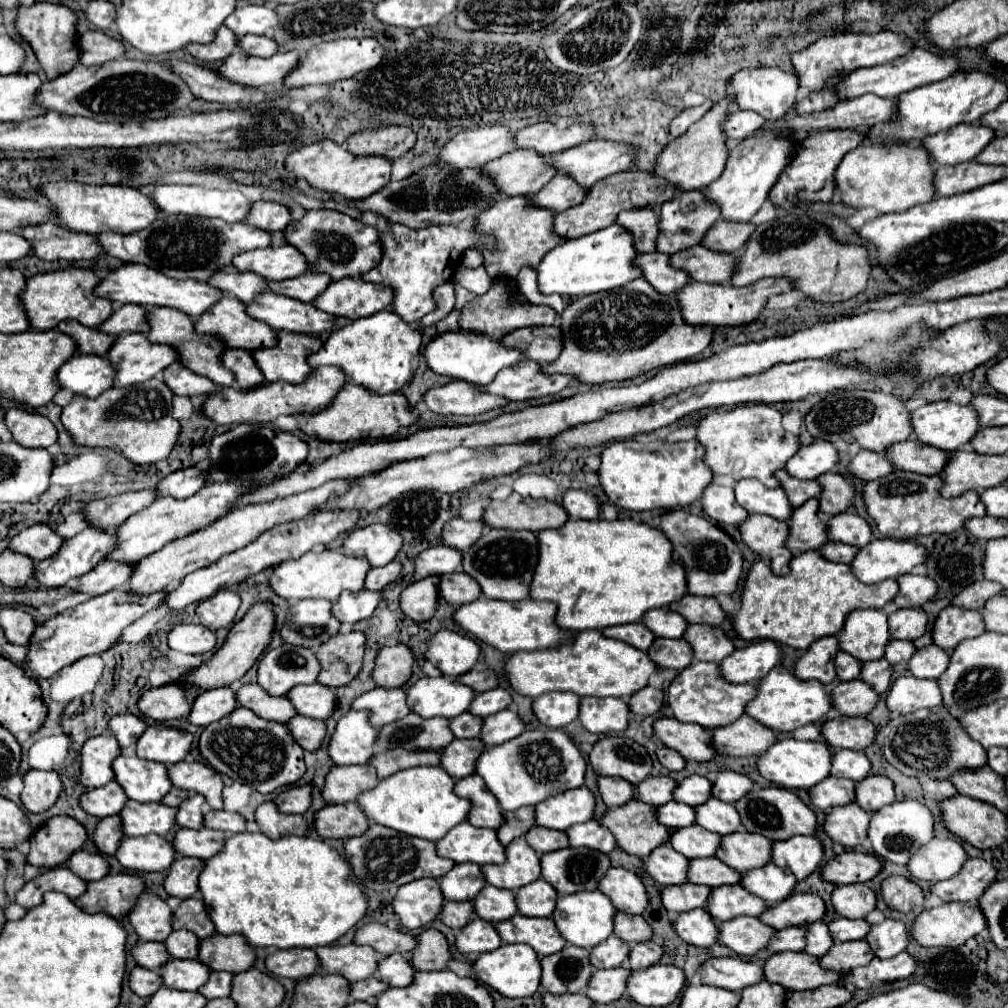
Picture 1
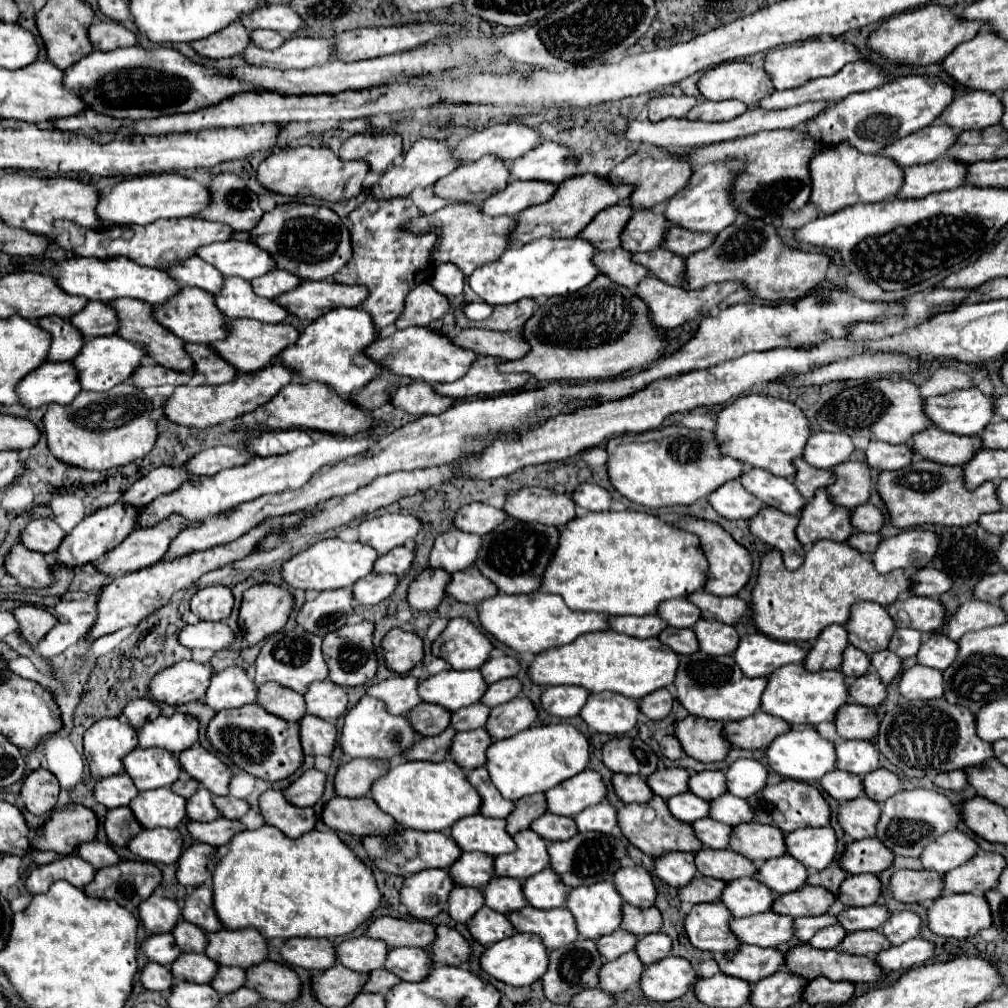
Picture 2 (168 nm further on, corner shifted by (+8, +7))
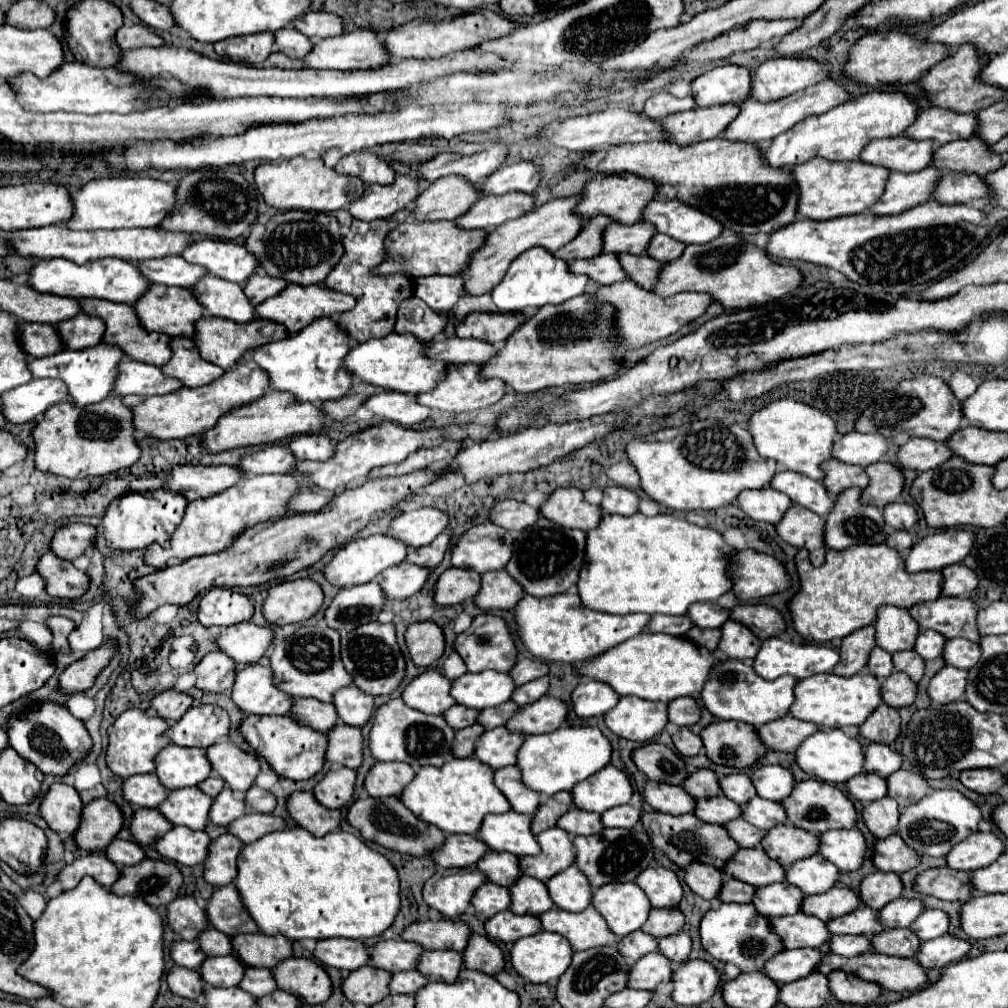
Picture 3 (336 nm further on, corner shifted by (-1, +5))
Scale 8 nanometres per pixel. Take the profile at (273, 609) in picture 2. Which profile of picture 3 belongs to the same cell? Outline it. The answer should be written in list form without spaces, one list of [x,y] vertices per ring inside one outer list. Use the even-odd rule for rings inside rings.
[[[297,579],[297,581],[283,581],[269,589],[269,597],[263,603],[263,615],[269,623],[275,625],[289,625],[289,623],[301,623],[309,617],[317,615],[323,605],[323,591],[313,579]]]

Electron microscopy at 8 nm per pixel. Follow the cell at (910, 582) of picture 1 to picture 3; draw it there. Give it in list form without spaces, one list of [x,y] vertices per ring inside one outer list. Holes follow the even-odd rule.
[[[949,565],[943,569],[943,593],[949,597],[965,597],[977,587],[977,575],[965,565]]]

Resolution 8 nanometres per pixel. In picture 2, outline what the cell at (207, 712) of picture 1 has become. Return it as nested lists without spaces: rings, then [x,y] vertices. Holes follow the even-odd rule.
[[[228,667],[216,673],[210,679],[208,691],[204,695],[204,703],[214,711],[242,707],[254,701],[256,701],[256,685],[246,677],[246,671],[238,667]]]

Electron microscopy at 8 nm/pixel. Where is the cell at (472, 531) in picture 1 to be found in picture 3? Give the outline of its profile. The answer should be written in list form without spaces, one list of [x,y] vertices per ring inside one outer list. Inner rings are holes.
[[[505,499],[495,505],[489,519],[495,525],[501,525],[505,529],[519,531],[519,529],[527,529],[529,525],[533,525],[539,517],[541,517],[541,511],[537,507],[531,507],[527,503],[519,503],[513,499]]]

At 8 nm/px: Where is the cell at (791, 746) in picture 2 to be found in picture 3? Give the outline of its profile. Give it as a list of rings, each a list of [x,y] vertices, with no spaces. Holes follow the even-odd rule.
[[[827,729],[827,731],[817,731],[815,735],[811,735],[809,739],[805,739],[801,743],[801,747],[795,753],[797,757],[797,765],[807,771],[809,775],[813,775],[815,779],[821,779],[825,783],[847,783],[851,777],[863,773],[863,761],[865,761],[865,753],[863,753],[863,745],[861,741],[845,735],[841,729]]]

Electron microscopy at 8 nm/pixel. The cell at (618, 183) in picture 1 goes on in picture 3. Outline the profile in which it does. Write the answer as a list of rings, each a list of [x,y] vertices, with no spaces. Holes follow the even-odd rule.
[[[577,195],[567,197],[567,199],[553,199],[547,205],[535,207],[531,213],[525,213],[519,219],[507,221],[505,225],[499,225],[497,229],[489,231],[481,249],[477,249],[477,253],[473,253],[465,273],[459,273],[463,277],[463,291],[467,295],[489,293],[489,289],[493,289],[493,285],[497,285],[497,281],[501,281],[501,277],[505,275],[505,269],[511,265],[511,261],[515,257],[519,257],[525,249],[533,249],[533,247],[541,245],[541,247],[549,249],[549,253],[555,253],[559,247],[563,247],[565,243],[575,239],[581,229],[581,223],[583,223],[581,217],[573,215],[573,205],[577,205],[577,201],[579,201]]]

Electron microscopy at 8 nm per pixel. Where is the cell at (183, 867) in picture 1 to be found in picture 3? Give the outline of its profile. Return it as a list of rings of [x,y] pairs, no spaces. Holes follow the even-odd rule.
[[[225,833],[213,841],[209,847],[209,857],[205,861],[205,881],[223,887],[233,883],[237,877],[237,855],[241,851],[241,839],[233,833]]]

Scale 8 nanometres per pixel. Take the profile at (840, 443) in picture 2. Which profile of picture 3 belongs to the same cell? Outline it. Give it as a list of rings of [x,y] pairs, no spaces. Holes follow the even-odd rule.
[[[847,433],[843,437],[839,437],[835,441],[833,447],[833,457],[837,457],[839,461],[845,463],[853,463],[853,465],[871,465],[883,459],[883,455],[889,449],[889,441],[885,437],[881,437],[881,433],[873,433],[873,435],[865,435],[865,433]]]

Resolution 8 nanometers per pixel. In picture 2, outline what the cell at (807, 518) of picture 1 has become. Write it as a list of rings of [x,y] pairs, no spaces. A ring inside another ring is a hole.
[[[824,489],[816,491],[814,499],[804,505],[796,527],[796,537],[804,547],[810,547],[820,539],[846,541],[852,533],[854,527],[850,525],[850,511],[834,505]]]

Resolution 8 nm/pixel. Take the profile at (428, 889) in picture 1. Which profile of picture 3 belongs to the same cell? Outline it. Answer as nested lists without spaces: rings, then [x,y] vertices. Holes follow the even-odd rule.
[[[479,869],[437,871],[423,887],[423,899],[445,917],[459,917],[471,905],[473,893],[487,877]]]

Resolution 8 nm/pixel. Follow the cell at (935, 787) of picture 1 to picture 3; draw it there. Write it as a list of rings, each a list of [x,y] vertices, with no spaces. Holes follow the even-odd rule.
[[[965,769],[961,771],[959,779],[965,787],[981,795],[997,793],[997,789],[1007,783],[1007,775],[997,769]]]

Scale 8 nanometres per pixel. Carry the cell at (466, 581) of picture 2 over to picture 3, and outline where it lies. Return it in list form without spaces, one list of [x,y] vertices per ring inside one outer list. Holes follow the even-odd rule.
[[[501,569],[481,575],[481,591],[475,595],[475,603],[485,611],[513,611],[523,595],[521,585]]]

